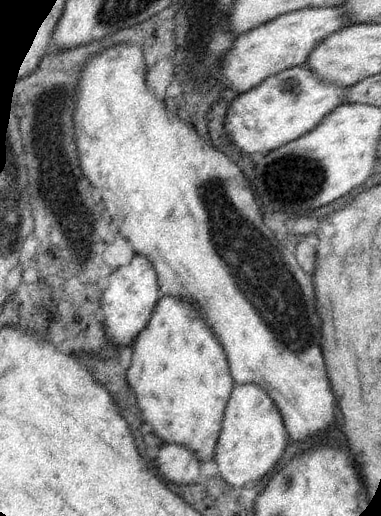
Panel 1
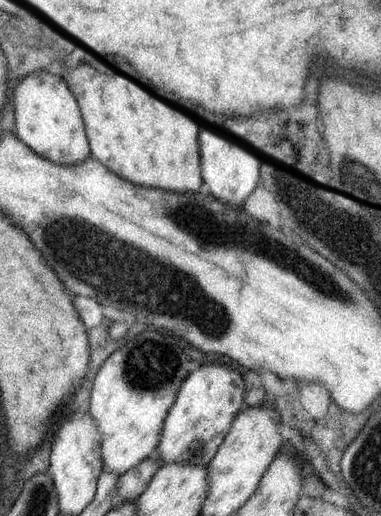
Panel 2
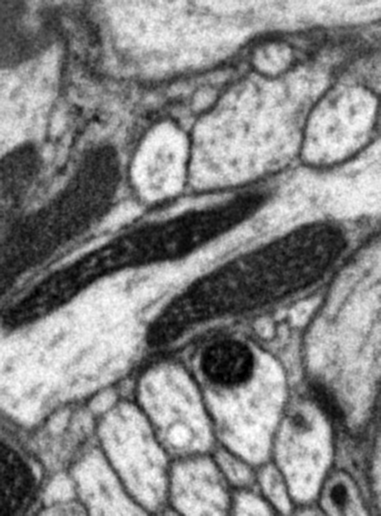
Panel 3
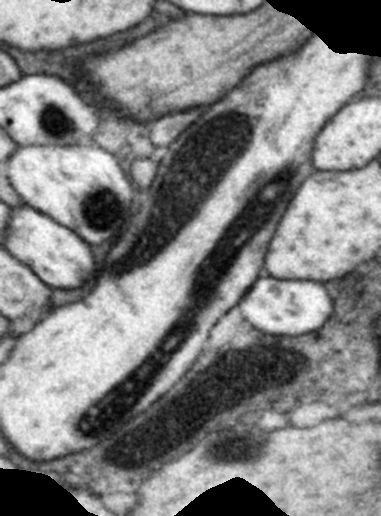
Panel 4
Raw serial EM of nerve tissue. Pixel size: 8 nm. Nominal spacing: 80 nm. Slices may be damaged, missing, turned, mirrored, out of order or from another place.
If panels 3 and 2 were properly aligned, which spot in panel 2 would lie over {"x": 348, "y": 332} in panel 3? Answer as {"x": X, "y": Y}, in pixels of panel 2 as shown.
{"x": 35, "y": 326}

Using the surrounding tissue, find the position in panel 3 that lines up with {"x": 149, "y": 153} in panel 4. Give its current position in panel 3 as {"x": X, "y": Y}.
{"x": 284, "y": 319}

